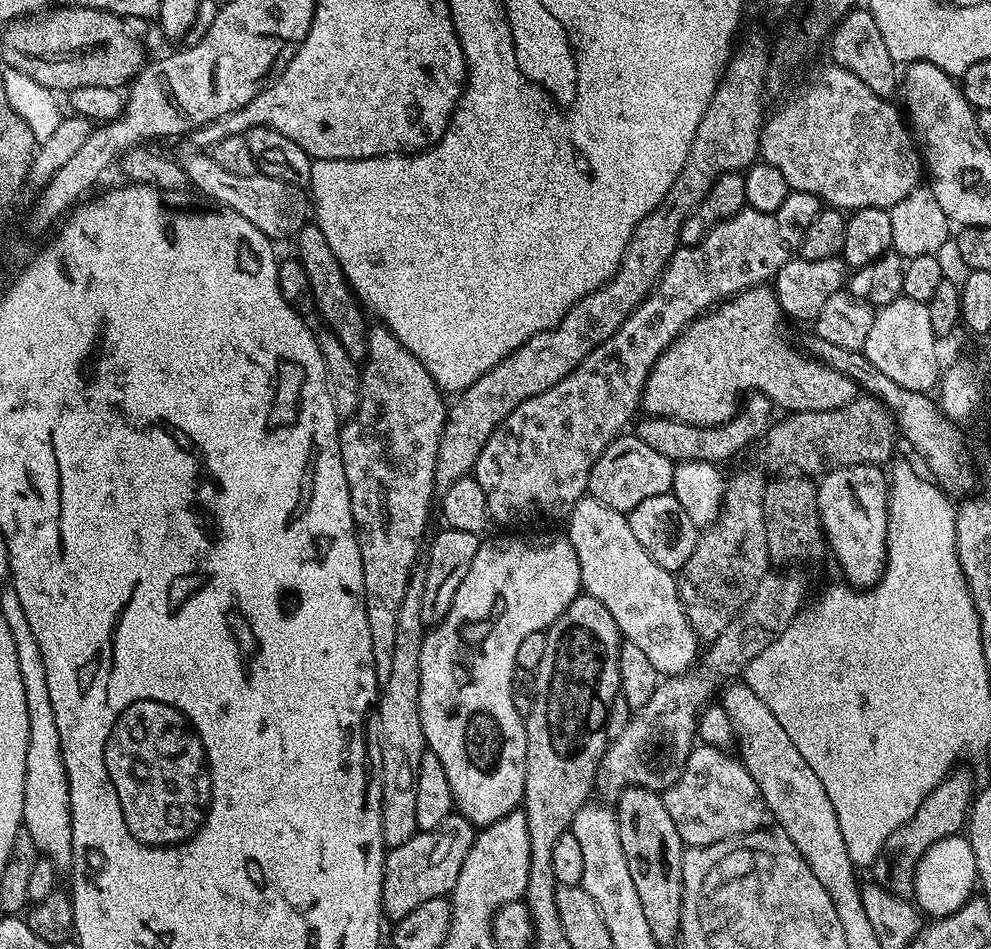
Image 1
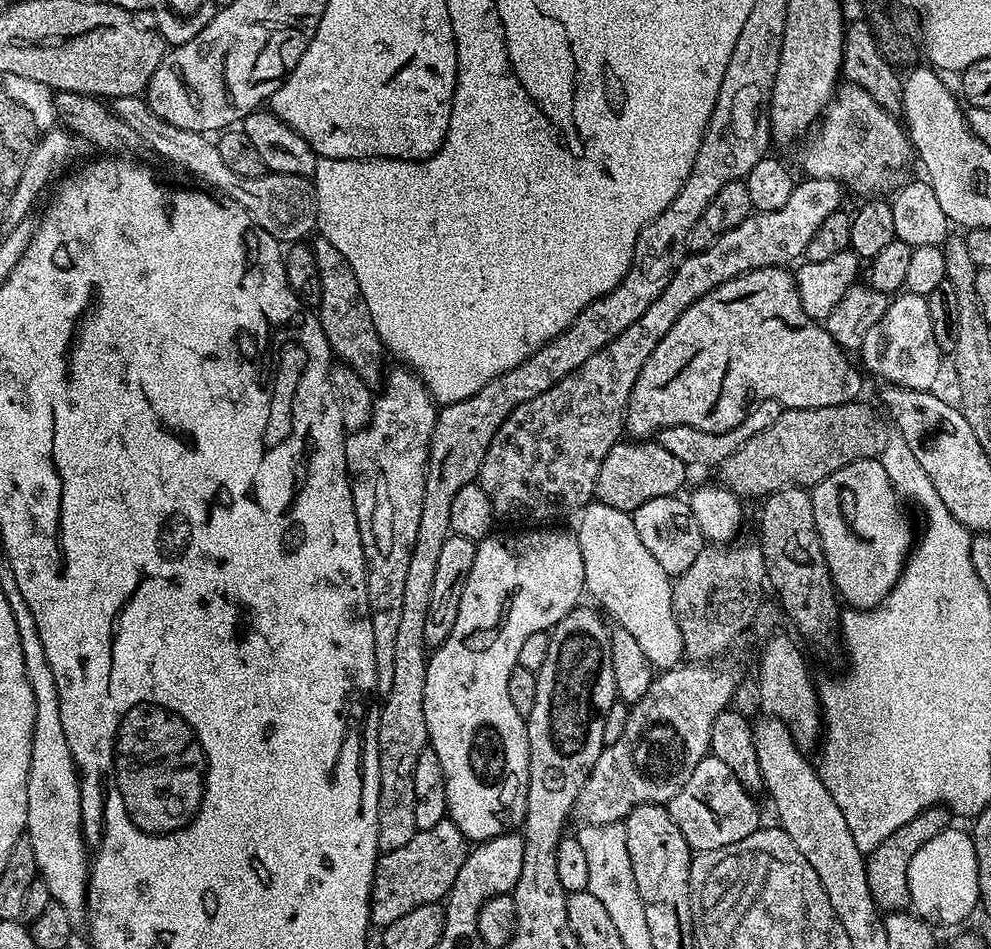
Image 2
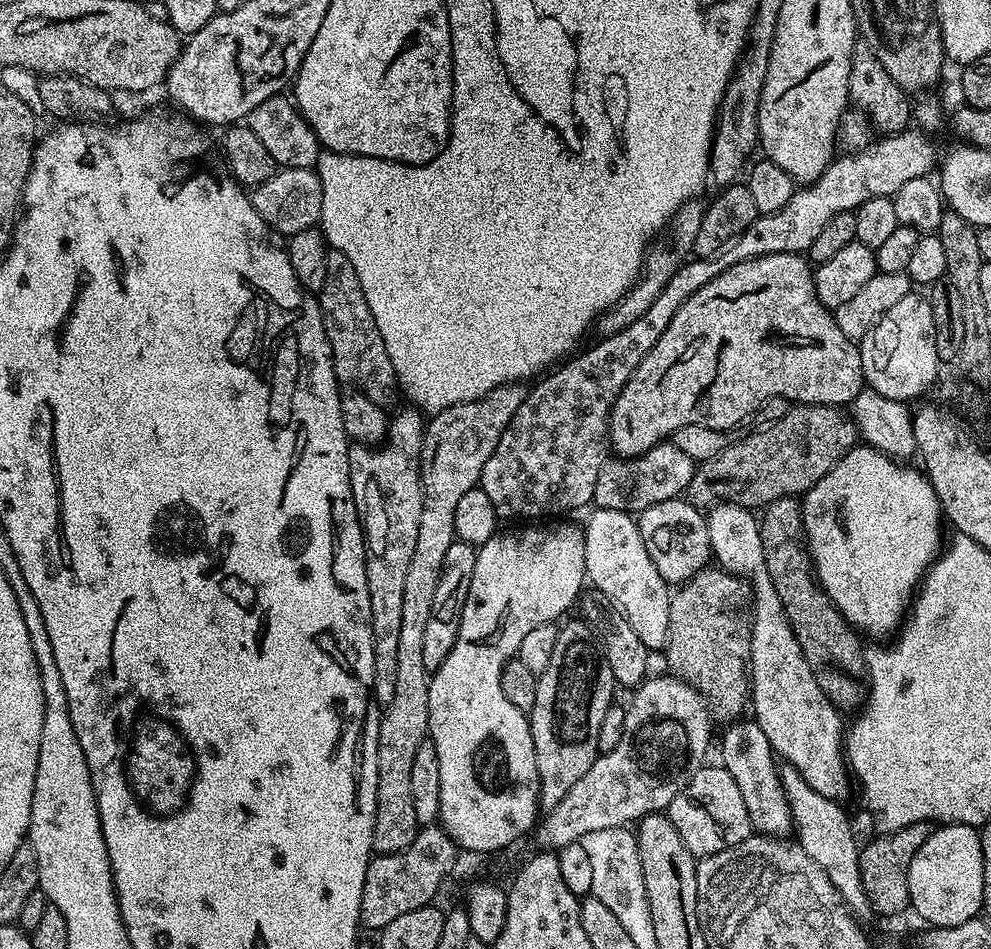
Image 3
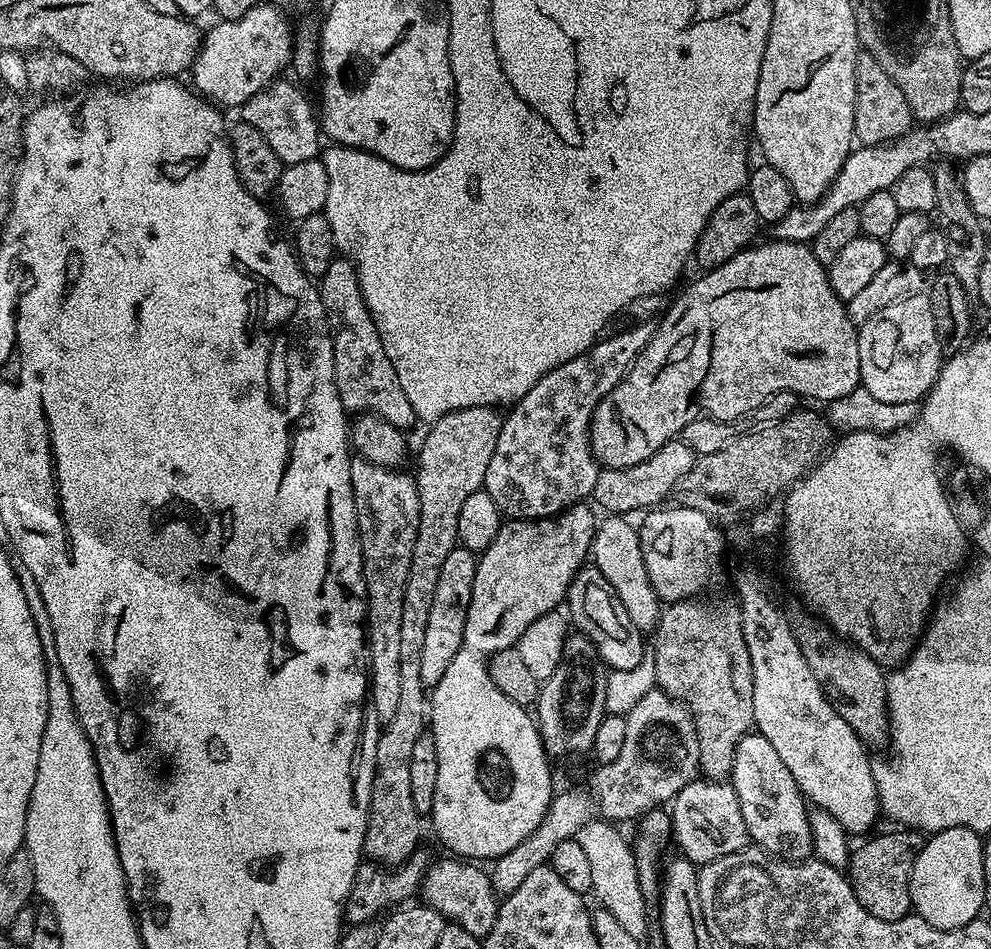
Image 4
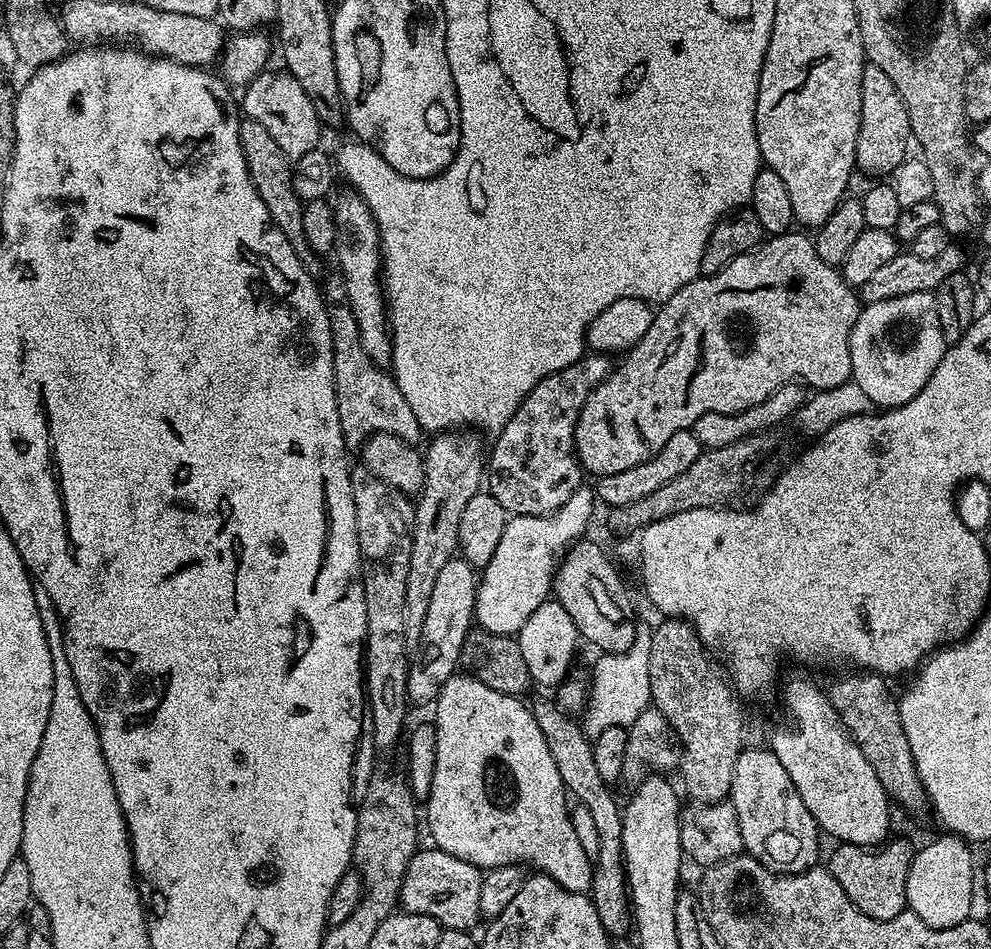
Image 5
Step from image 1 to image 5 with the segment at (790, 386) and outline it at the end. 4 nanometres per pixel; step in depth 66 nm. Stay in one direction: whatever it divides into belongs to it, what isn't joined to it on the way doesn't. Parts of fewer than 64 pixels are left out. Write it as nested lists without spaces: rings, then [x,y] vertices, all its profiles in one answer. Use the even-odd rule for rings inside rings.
[[[789,230],[781,236],[768,236],[760,247],[753,248],[751,252],[734,258],[734,262],[730,262],[712,276],[703,274],[697,276],[686,286],[682,286],[682,290],[678,290],[674,298],[670,298],[665,304],[655,309],[650,322],[650,330],[646,330],[646,334],[642,334],[640,341],[628,349],[626,355],[621,359],[625,360],[613,367],[612,373],[588,395],[588,400],[582,406],[576,423],[576,456],[580,460],[581,469],[587,475],[589,472],[592,478],[599,478],[619,474],[622,470],[630,470],[630,466],[638,466],[654,458],[654,454],[658,454],[658,450],[662,450],[662,446],[670,442],[672,435],[691,429],[692,423],[702,418],[702,414],[711,412],[734,414],[750,406],[758,406],[758,402],[770,398],[770,394],[774,394],[774,390],[778,390],[783,384],[801,380],[809,389],[823,390],[842,386],[851,381],[850,334],[854,330],[856,319],[860,316],[862,301],[857,289],[846,283],[839,267],[822,262],[822,258],[818,258],[815,239],[803,231],[800,231],[801,233],[796,231],[800,230]]]

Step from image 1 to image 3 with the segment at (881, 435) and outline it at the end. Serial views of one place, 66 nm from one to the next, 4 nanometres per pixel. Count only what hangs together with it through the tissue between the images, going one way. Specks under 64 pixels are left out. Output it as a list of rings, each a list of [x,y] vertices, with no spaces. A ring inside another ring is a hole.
[[[796,404],[789,407],[778,422],[761,427],[761,432],[752,432],[741,440],[733,439],[722,454],[697,463],[694,478],[686,493],[688,503],[701,510],[714,504],[737,504],[743,508],[763,510],[783,496],[803,497],[824,475],[842,459],[850,449],[857,447],[858,429],[847,411],[830,404]]]

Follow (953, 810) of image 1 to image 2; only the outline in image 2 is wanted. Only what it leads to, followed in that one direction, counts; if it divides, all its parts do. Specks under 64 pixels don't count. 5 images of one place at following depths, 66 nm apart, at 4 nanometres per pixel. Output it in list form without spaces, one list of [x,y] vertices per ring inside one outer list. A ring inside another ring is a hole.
[[[943,806],[922,810],[922,814],[918,814],[910,822],[906,822],[906,826],[898,826],[898,830],[894,834],[890,834],[890,838],[886,838],[886,842],[882,842],[882,846],[867,853],[866,882],[870,882],[870,894],[874,898],[877,908],[885,913],[902,912],[911,905],[912,899],[910,898],[910,886],[906,882],[906,870],[910,870],[910,862],[921,846],[930,842],[930,838],[934,838],[934,834],[942,834],[942,830],[949,828],[950,820],[948,819],[950,819],[950,813]]]

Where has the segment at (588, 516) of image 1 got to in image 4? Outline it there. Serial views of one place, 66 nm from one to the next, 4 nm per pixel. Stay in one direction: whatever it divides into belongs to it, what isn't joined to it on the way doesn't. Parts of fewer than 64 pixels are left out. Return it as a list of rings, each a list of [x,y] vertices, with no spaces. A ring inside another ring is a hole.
[[[612,514],[604,519],[599,521],[596,535],[592,537],[591,563],[602,574],[602,578],[614,586],[614,594],[618,594],[622,606],[626,606],[626,614],[630,614],[630,622],[634,622],[641,633],[651,633],[660,618],[662,601],[648,577],[639,531],[631,528],[623,515]]]

